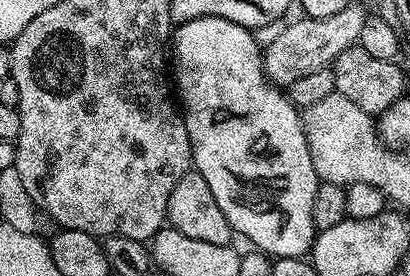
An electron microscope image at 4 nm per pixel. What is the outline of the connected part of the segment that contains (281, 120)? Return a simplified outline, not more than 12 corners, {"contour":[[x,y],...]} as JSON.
{"contour":[[253,32],[172,33],[193,168],[231,230],[309,254],[303,114]]}

